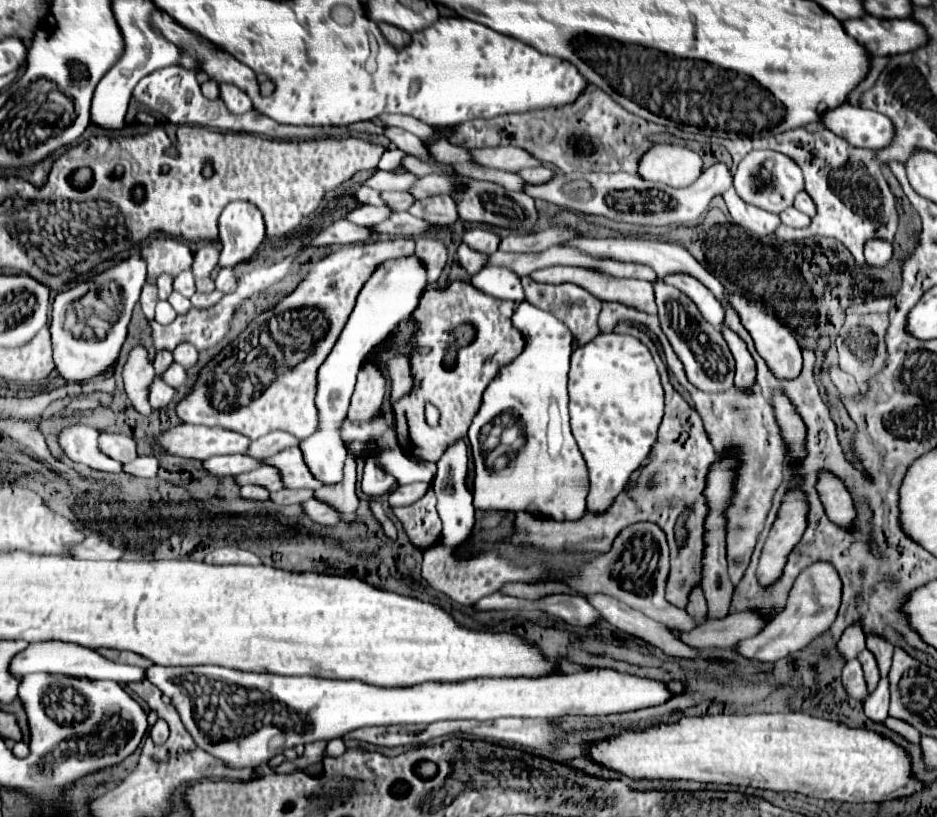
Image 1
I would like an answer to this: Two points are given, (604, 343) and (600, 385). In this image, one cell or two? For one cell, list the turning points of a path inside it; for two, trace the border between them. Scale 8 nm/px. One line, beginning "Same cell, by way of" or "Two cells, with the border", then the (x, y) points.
Same cell, by way of (605, 366)

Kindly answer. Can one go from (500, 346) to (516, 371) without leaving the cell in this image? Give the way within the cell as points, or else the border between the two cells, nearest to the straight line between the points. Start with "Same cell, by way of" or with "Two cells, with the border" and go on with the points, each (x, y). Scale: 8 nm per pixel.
Two cells, with the border (483, 393), (487, 389), (489, 382), (499, 373), (499, 370), (505, 364), (510, 364), (524, 350), (525, 339), (512, 323), (512, 317), (516, 310)

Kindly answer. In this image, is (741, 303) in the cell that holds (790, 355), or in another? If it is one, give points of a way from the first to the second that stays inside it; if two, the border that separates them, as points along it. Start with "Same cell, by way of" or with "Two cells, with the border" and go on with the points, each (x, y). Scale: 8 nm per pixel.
Same cell, by way of (781, 349)

